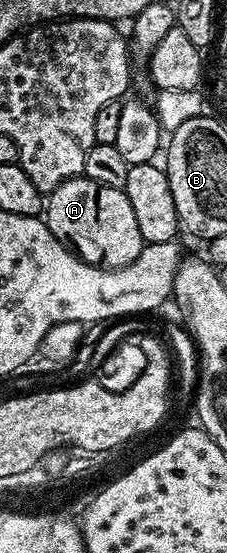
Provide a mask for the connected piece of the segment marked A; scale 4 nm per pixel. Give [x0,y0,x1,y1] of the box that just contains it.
[45,177,145,267]

